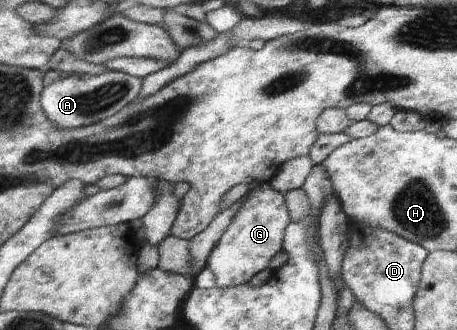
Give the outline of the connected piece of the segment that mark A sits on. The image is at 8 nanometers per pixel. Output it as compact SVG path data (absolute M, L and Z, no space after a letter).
M115 70L99 75L69 75L42 89L40 107L47 119L62 130L85 127L115 115L135 101L141 86L142 79Z

